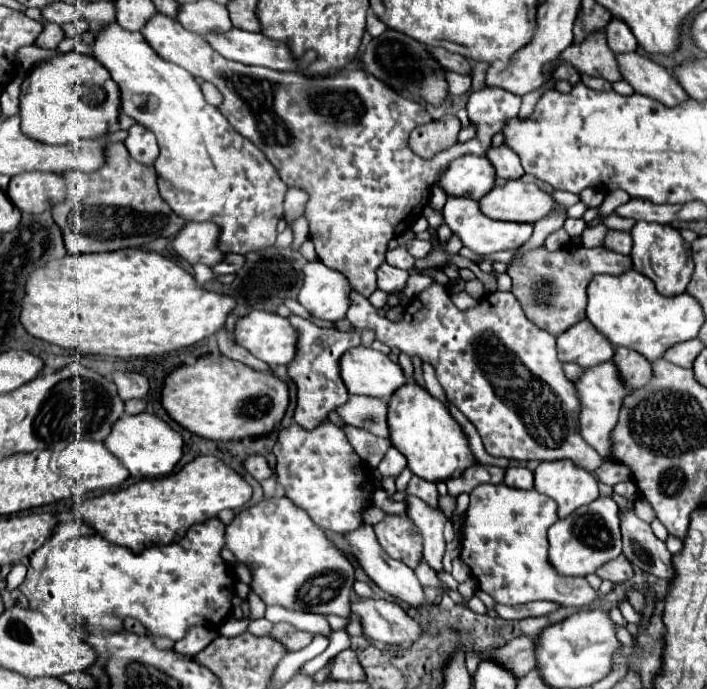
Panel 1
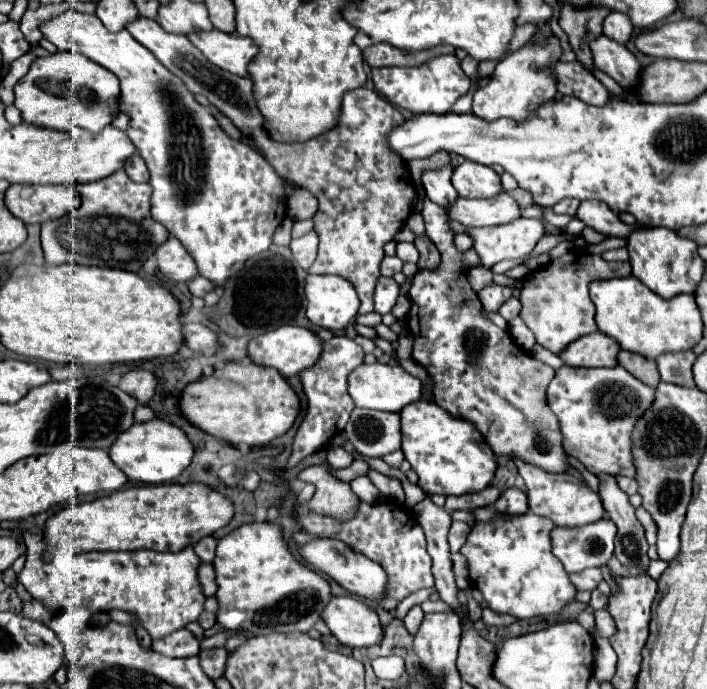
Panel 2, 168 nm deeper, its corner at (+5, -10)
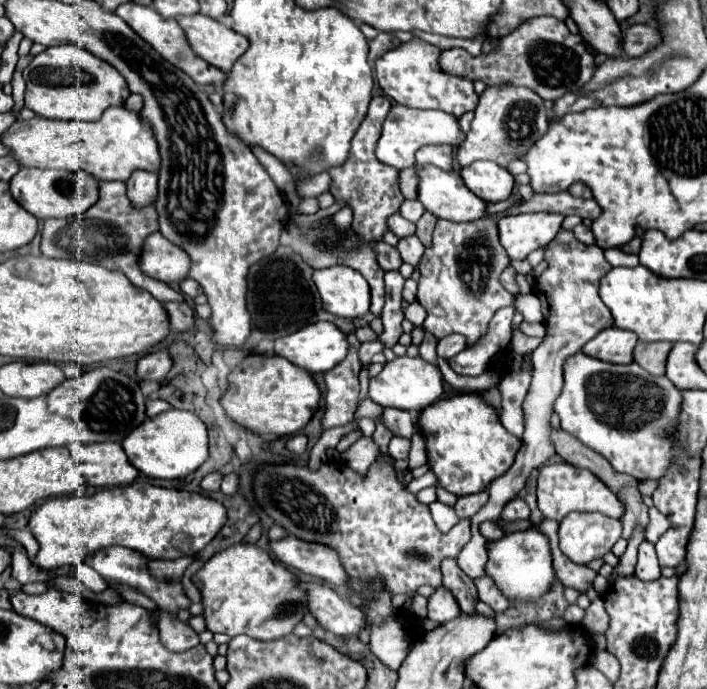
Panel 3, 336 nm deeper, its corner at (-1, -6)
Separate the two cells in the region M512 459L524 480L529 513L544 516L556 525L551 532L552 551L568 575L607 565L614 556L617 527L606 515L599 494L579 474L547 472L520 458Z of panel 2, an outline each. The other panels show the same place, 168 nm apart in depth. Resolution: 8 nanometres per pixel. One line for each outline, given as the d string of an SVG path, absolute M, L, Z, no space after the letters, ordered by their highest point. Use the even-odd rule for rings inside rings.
M514 457L512 459L524 480L530 514L544 516L560 527L592 524L592 522L602 520L607 516L599 494L593 492L579 474L569 474L567 471L560 473L547 472L520 458Z
M608 516L602 520L575 527L560 527L556 526L551 532L552 551L553 554L560 560L564 570L568 575L582 572L582 570L591 567L601 567L614 556L614 546L617 534L615 523Z

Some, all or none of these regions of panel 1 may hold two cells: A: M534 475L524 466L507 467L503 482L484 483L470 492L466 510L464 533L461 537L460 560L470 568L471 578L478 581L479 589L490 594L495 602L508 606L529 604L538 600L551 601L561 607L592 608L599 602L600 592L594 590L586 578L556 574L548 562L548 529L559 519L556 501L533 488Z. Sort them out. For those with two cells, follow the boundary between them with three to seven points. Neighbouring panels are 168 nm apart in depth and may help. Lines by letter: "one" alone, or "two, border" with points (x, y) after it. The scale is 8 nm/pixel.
A: two, border (502, 483), (522, 489), (532, 487)

